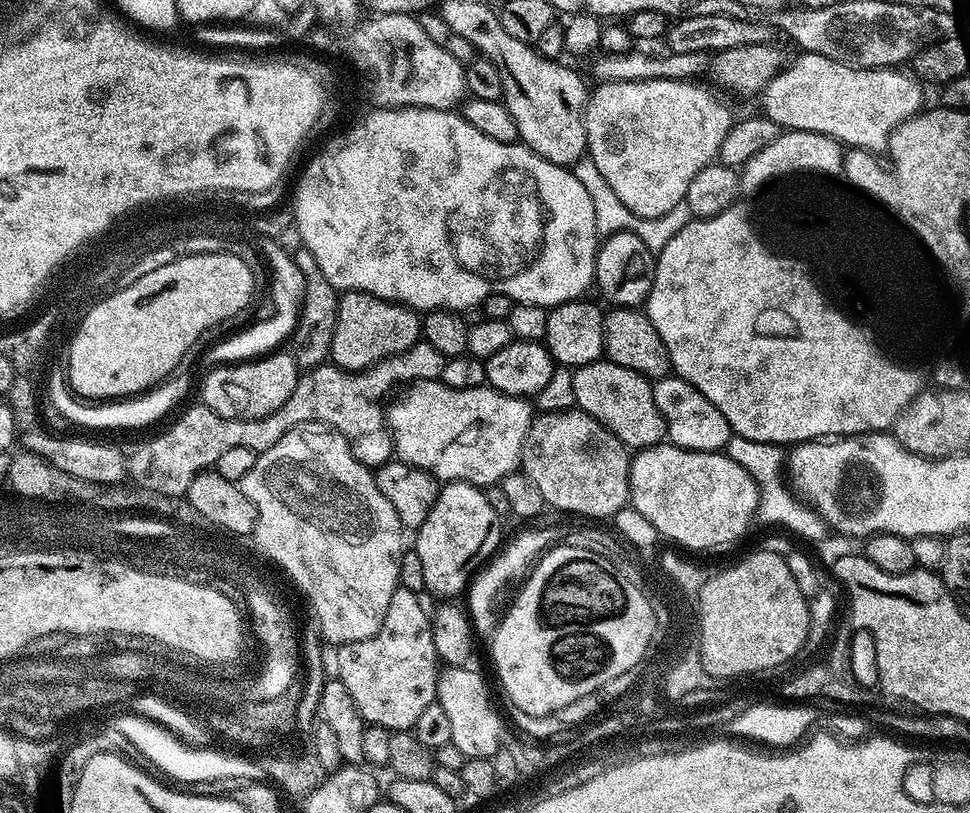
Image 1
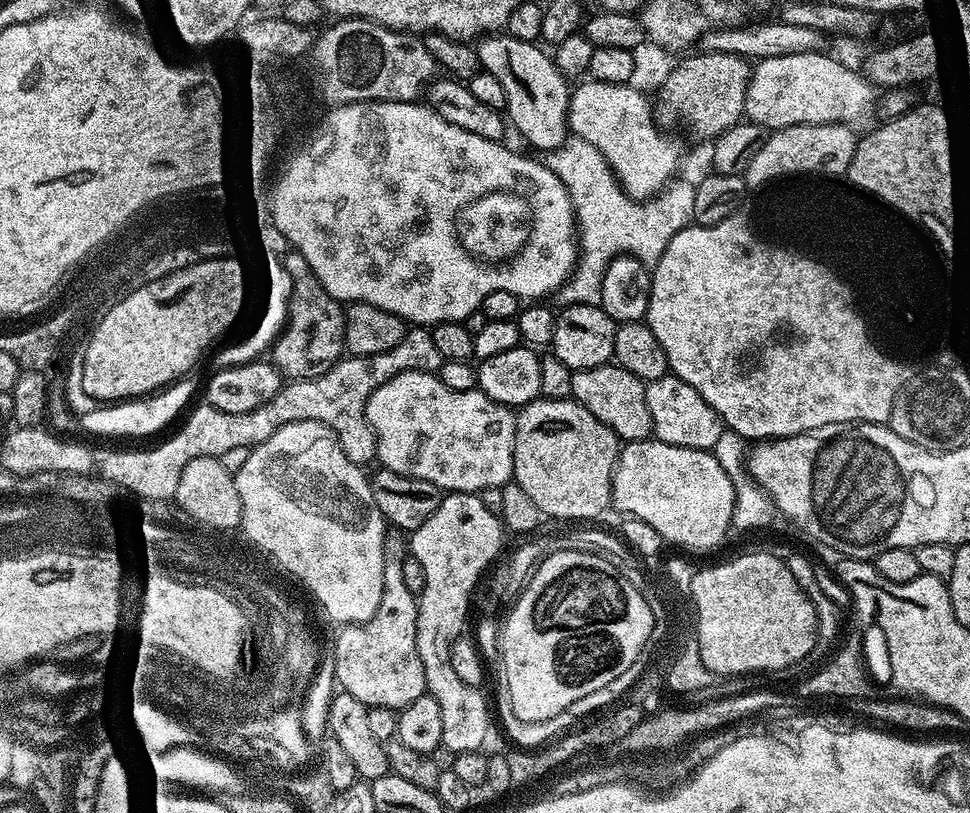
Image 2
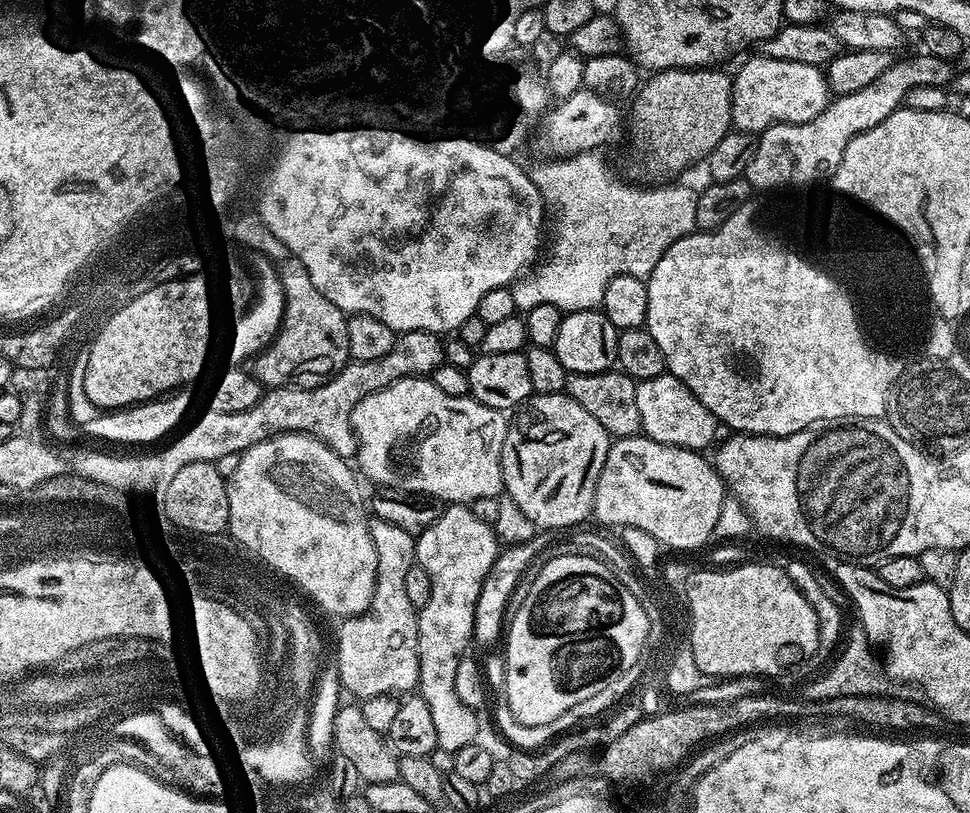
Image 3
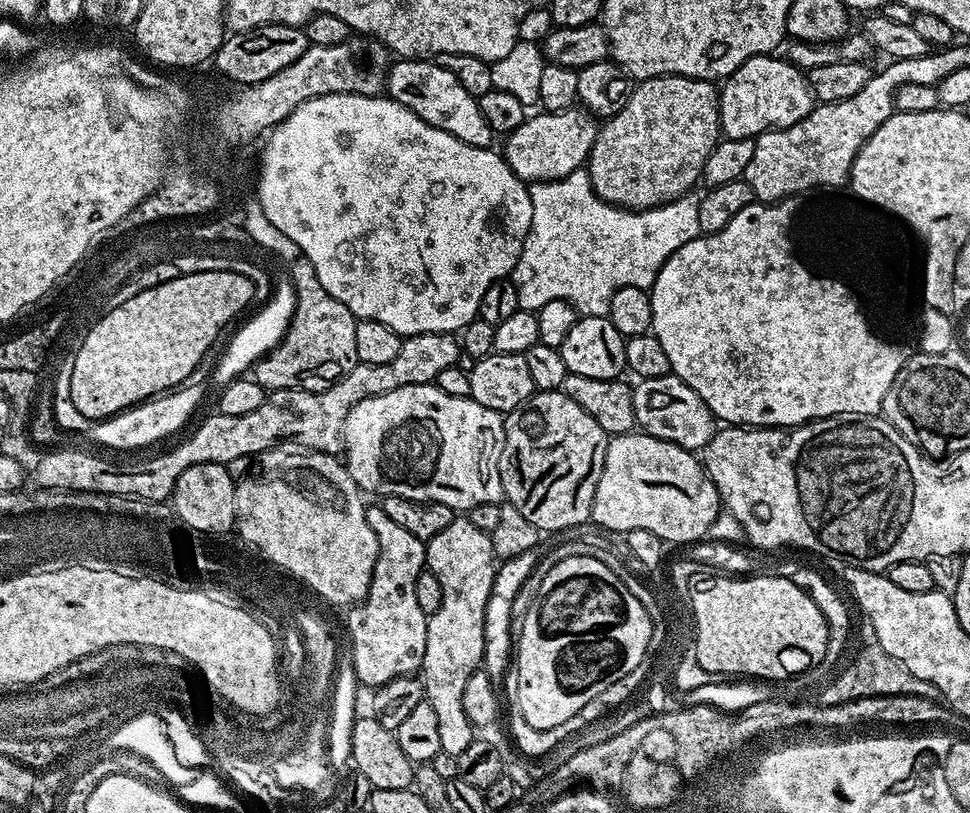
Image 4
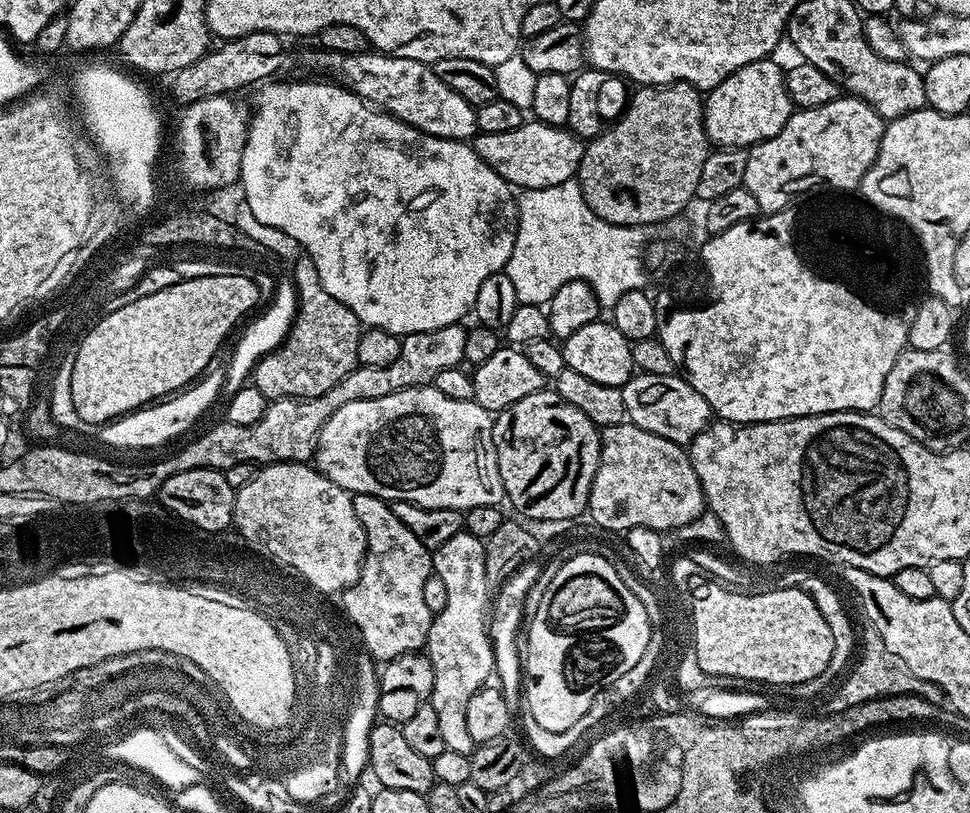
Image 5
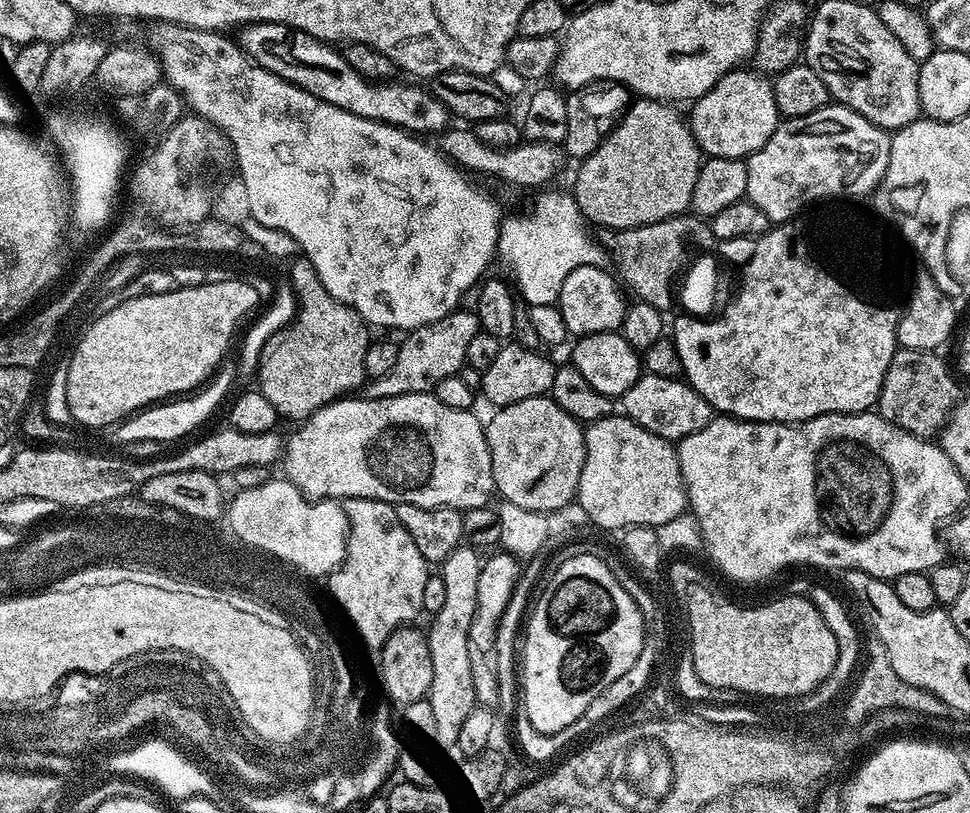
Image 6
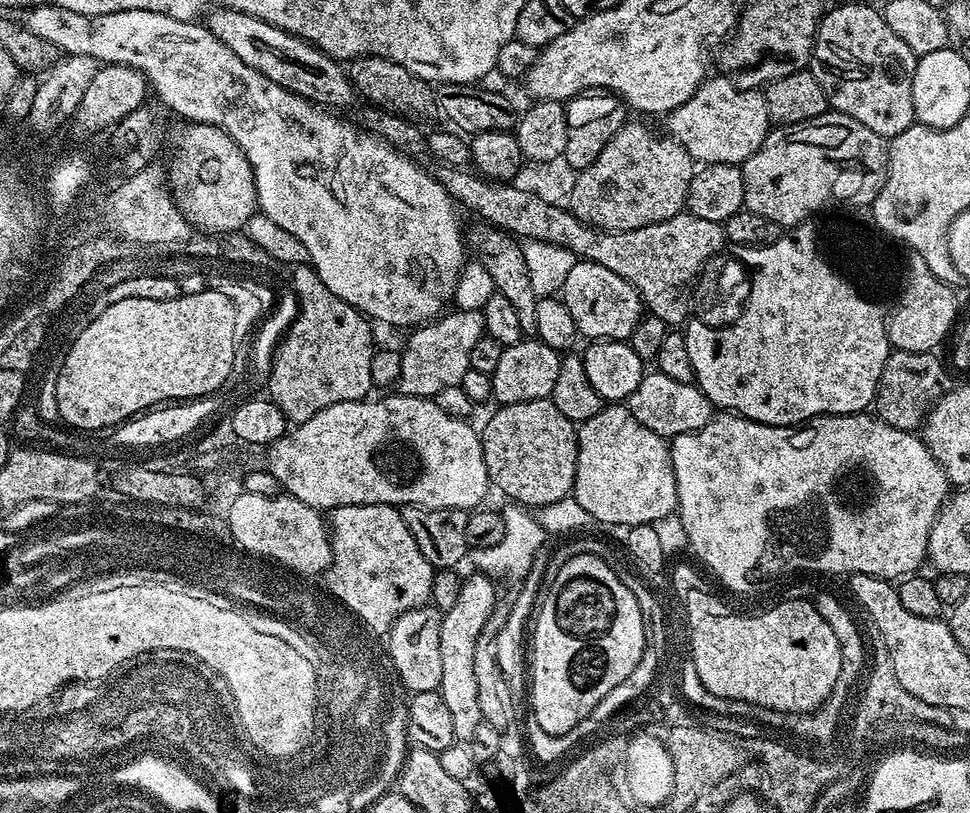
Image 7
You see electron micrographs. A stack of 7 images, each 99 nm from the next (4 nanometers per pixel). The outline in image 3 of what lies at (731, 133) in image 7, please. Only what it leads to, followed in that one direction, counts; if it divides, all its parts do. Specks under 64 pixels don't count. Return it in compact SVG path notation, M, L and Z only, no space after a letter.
M753 54L732 76L732 128L759 134L775 124L805 124L830 103L827 75L806 62L782 62Z

